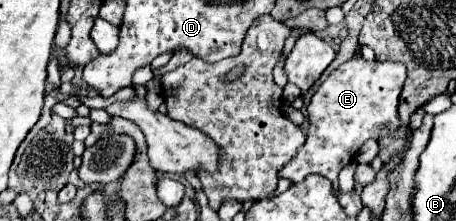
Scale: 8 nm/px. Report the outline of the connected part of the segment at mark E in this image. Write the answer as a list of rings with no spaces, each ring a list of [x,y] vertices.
[[[355,54],[345,64],[341,64],[313,94],[309,112],[309,132],[299,154],[283,166],[279,176],[293,182],[301,182],[307,174],[323,174],[331,182],[345,164],[359,152],[359,148],[369,140],[379,140],[381,136],[393,136],[399,130],[399,96],[405,82],[405,66],[397,62],[365,60]]]

